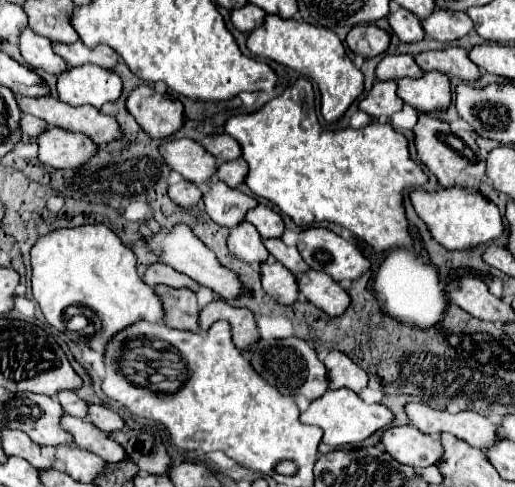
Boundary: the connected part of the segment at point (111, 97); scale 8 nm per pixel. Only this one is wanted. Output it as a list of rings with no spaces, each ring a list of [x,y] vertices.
[[[81,65],[67,69],[57,79],[59,99],[69,105],[93,105],[101,109],[105,103],[115,103],[121,97],[123,85],[113,71],[101,71],[97,65]]]

